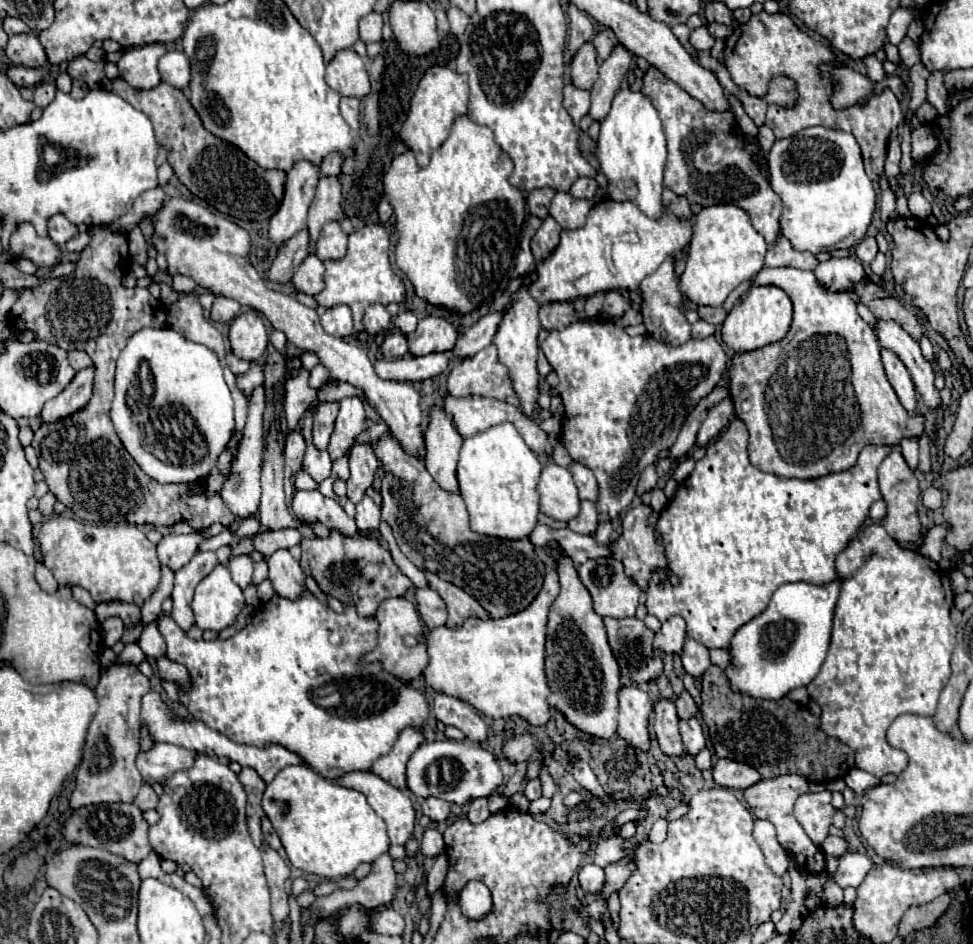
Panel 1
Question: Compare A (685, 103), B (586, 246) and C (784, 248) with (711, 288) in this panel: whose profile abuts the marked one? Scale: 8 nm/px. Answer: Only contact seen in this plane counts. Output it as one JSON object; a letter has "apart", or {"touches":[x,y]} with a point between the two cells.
{"A":{"touches":[748,215]},"B":{"touches":[692,230]},"C":{"touches":[765,255]}}

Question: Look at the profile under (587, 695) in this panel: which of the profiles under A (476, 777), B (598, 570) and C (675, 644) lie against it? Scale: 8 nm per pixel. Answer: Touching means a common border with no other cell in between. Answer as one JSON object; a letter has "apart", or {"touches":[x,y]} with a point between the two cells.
{"A":"apart","B":{"touches":[589,593]},"C":"apart"}

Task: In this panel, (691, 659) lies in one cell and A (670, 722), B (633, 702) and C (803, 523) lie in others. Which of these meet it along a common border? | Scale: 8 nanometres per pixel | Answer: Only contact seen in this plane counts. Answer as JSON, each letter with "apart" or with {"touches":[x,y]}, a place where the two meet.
{"A":"apart","B":"apart","C":{"touches":[699,642]}}

